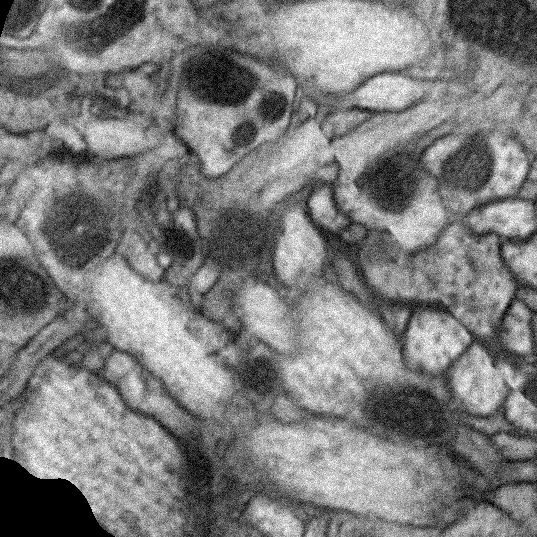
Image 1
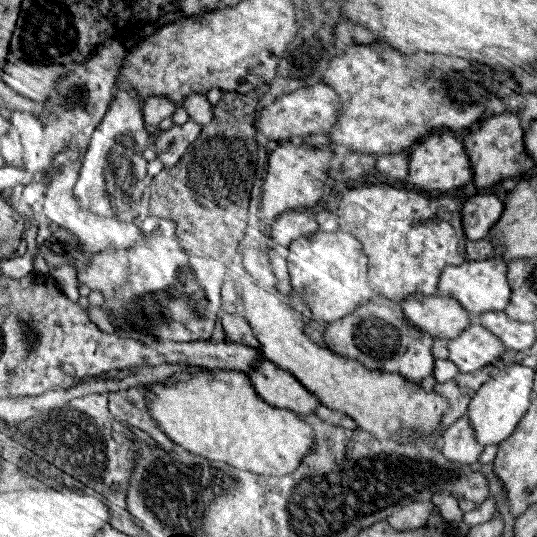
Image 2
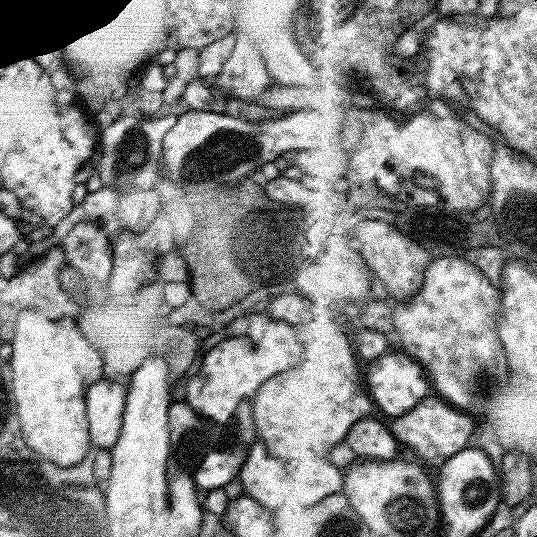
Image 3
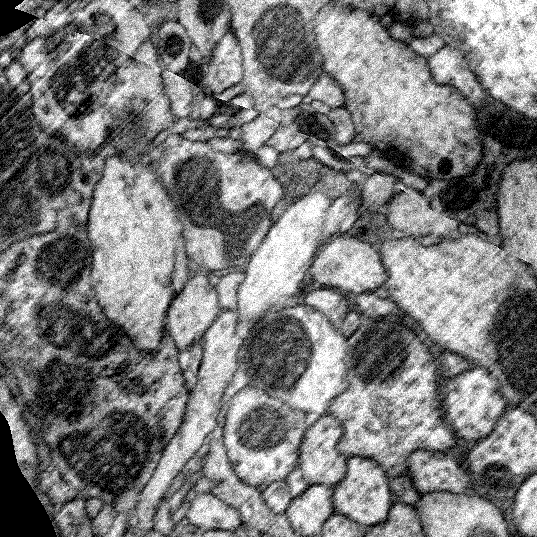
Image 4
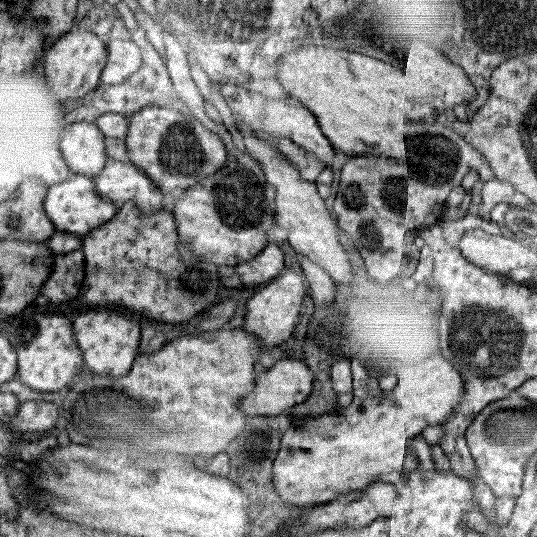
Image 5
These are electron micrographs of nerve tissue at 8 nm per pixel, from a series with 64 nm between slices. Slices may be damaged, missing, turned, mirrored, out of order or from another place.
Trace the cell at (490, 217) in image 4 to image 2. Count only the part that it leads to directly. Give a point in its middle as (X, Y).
(348, 32)

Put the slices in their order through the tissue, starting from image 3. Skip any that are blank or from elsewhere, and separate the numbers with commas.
3, 2, 1, 5, 4

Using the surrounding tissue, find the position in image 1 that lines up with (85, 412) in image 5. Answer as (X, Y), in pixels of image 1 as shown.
(423, 417)

